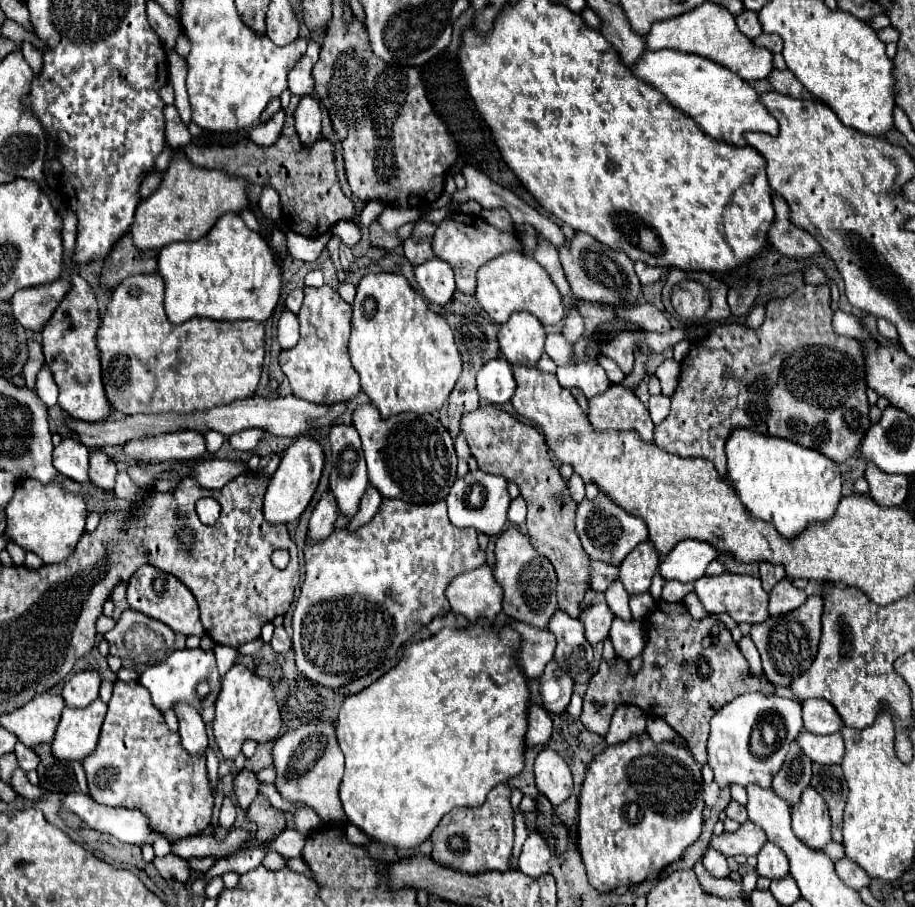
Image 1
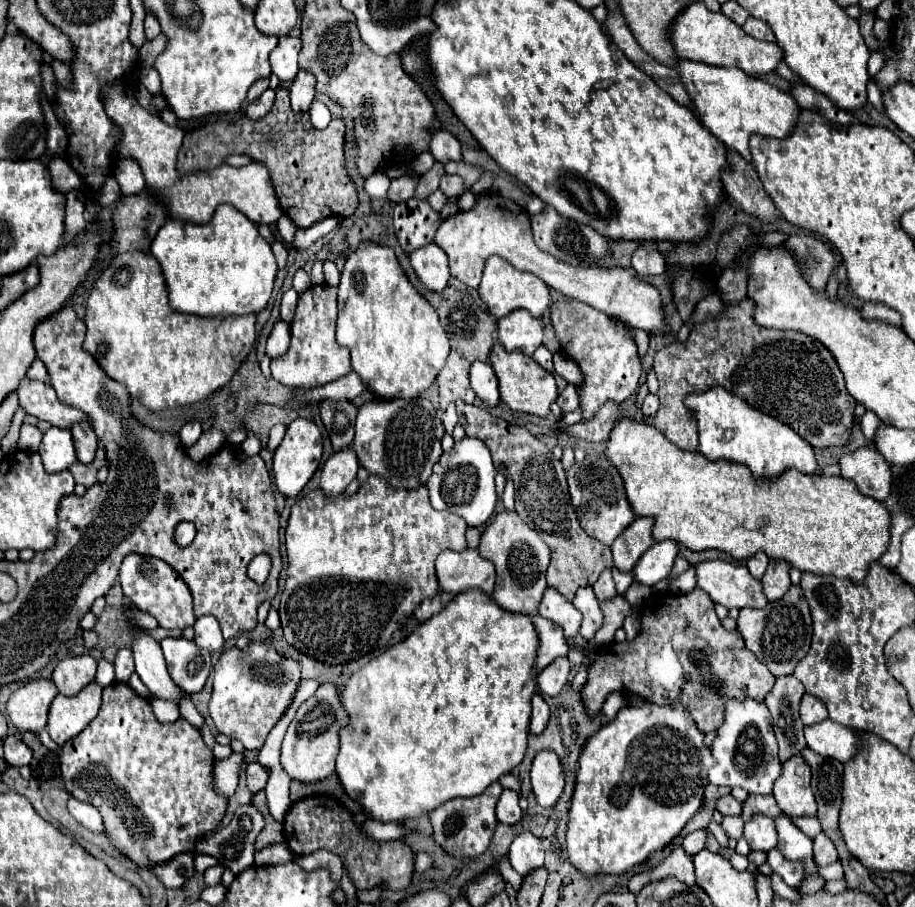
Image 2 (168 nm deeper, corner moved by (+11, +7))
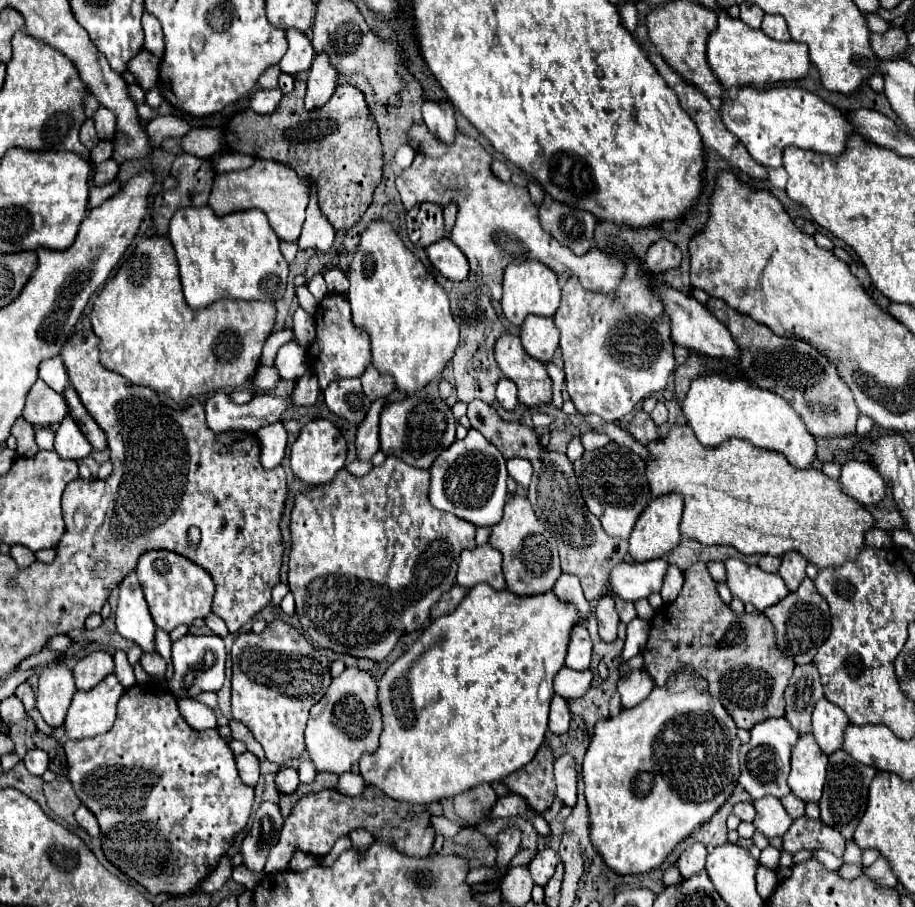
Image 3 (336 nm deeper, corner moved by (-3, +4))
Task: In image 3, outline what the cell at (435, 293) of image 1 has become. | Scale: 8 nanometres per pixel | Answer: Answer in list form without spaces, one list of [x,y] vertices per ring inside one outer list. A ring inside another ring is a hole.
[[[440,239],[426,249],[432,265],[450,281],[464,281],[468,277],[468,261],[464,253],[450,241]]]

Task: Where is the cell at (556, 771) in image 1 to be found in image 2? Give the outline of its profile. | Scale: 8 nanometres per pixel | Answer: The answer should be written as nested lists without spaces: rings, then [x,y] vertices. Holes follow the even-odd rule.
[[[538,752],[532,762],[532,792],[540,806],[554,806],[564,790],[564,770],[556,754]]]

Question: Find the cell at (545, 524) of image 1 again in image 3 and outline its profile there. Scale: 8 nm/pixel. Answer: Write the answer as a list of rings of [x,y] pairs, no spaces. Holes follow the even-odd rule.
[[[480,399],[468,403],[466,415],[468,415],[472,427],[478,429],[488,441],[492,441],[506,459],[524,457],[532,463],[534,475],[532,475],[532,483],[528,487],[528,499],[534,507],[538,521],[558,539],[562,573],[572,573],[580,579],[582,589],[584,589],[584,597],[588,601],[594,601],[602,595],[608,595],[608,583],[606,581],[610,577],[610,571],[616,565],[620,565],[624,555],[628,553],[628,541],[606,535],[600,519],[596,519],[596,515],[592,515],[588,511],[588,507],[580,495],[578,483],[576,483],[572,461],[564,453],[546,449],[540,443],[540,437],[534,429],[500,419],[496,409],[492,405],[486,405]]]

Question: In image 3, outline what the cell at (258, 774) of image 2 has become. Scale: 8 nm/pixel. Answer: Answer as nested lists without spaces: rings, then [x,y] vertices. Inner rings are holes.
[[[282,767],[278,773],[276,773],[276,789],[280,791],[280,793],[292,793],[292,791],[296,791],[296,787],[298,787],[298,773],[296,773],[296,769],[292,769],[292,767]]]

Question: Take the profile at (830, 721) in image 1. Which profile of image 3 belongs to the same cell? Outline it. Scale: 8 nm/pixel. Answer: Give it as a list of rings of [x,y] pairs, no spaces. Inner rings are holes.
[[[820,699],[814,707],[814,713],[812,713],[812,733],[820,745],[820,749],[830,755],[834,751],[838,751],[842,747],[842,733],[848,725],[848,717],[846,713],[826,701],[826,699]]]

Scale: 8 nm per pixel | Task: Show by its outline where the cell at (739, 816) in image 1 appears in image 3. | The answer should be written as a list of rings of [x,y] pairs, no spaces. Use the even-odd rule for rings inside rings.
[[[738,803],[734,805],[734,811],[732,811],[740,821],[754,821],[754,805],[752,803]]]

